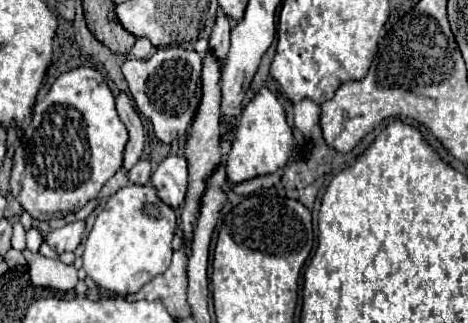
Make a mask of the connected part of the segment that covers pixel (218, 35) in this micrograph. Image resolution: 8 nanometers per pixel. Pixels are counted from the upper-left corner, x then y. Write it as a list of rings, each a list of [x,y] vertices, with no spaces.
[[[221,16],[217,18],[215,26],[213,26],[213,32],[211,32],[211,38],[209,38],[209,50],[213,50],[213,56],[225,64],[225,58],[227,58],[227,52],[229,52],[229,18],[227,16]]]

